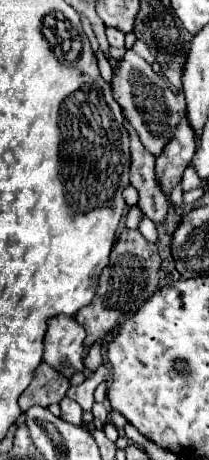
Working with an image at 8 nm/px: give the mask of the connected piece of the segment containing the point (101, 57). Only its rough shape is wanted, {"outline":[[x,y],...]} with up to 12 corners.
{"outline":[[100,49],[97,61],[102,78],[111,86],[113,70]]}

